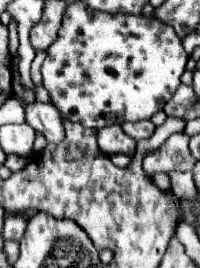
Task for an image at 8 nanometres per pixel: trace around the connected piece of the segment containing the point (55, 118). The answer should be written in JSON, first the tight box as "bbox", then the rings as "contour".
{"bbox":[26,102,64,144],"contour":[[[42,102],[26,104],[26,122],[36,132],[42,132],[44,138],[52,144],[60,144],[64,140],[62,116],[52,104],[42,104]]]}

